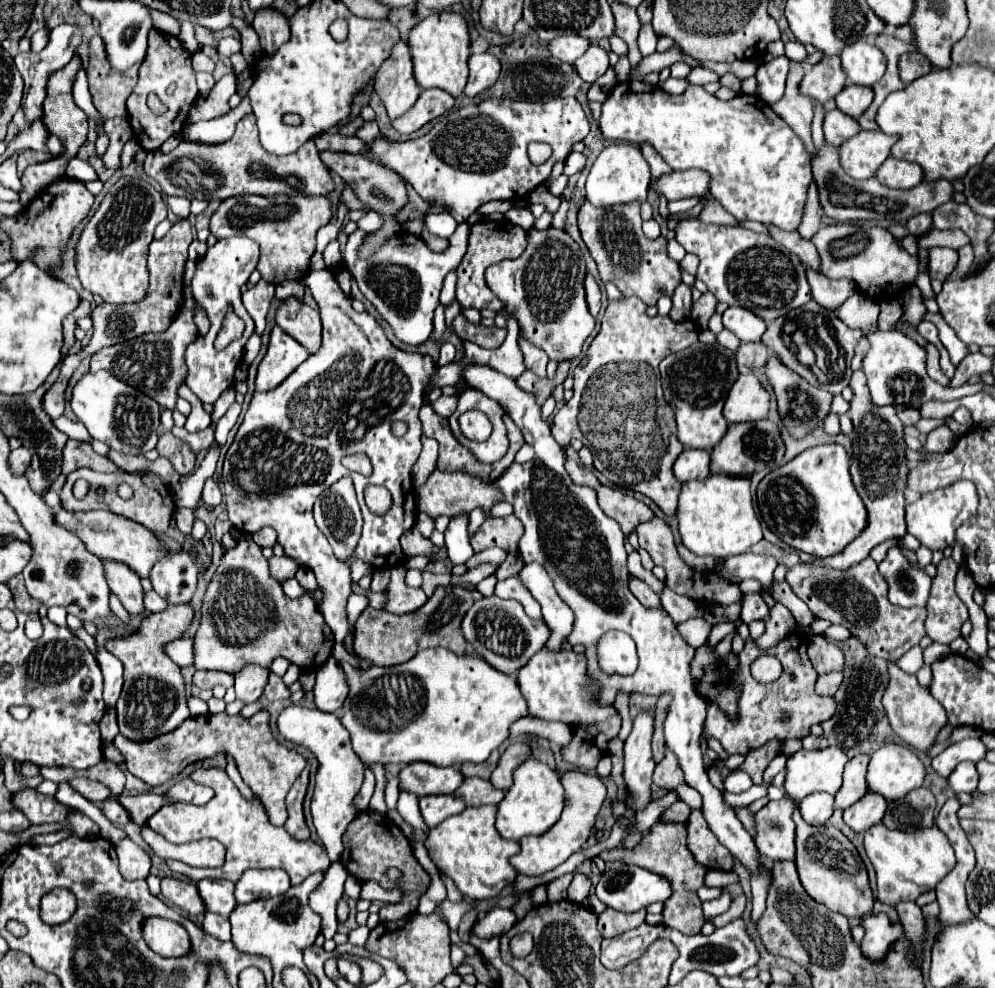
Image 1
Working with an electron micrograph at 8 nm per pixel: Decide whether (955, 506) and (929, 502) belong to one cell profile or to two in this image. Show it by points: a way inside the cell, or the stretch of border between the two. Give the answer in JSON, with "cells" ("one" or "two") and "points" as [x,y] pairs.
{"cells":"one","points":[[942,503]]}

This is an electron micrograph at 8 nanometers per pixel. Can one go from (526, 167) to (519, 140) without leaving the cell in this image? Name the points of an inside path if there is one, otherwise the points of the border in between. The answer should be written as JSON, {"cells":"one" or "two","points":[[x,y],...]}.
{"cells":"one","points":[[524,163],[523,147]]}

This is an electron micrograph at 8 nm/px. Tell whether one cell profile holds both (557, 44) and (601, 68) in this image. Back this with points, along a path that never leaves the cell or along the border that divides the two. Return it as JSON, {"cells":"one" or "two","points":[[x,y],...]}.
{"cells":"two","points":[[574,64],[577,61],[577,58],[580,58],[581,56],[583,56],[583,54],[585,54],[585,52],[587,52],[589,46],[593,42]]}

